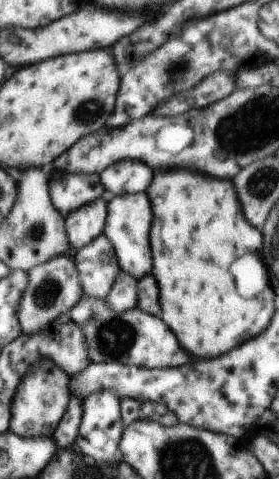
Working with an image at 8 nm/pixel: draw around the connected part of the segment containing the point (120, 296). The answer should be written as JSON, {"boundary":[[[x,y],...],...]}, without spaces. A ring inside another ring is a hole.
{"boundary":[[[120,270],[113,283],[113,288],[104,301],[117,314],[133,310],[138,301],[138,280],[133,275]]]}

